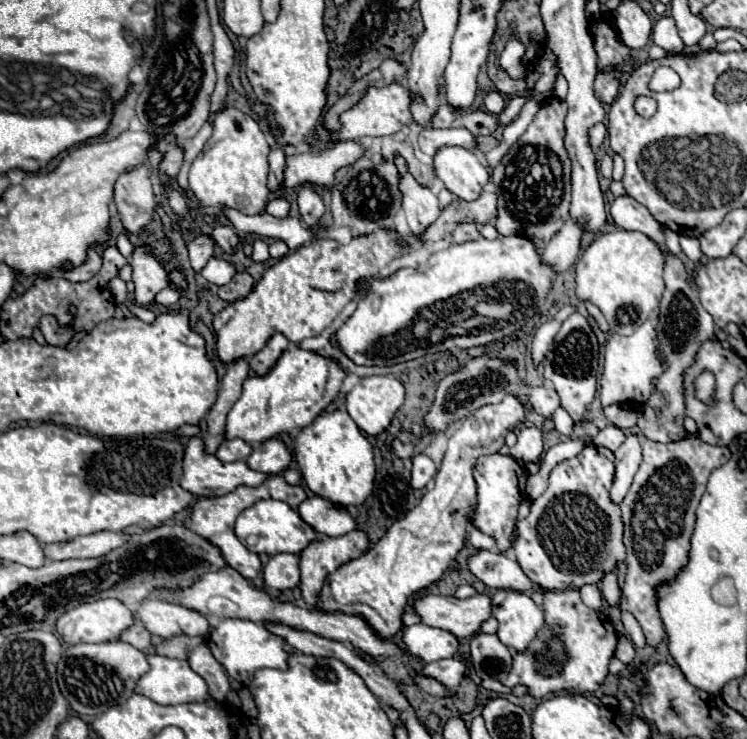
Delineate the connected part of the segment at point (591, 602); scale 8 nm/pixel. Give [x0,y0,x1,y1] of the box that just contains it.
[579,585,601,611]

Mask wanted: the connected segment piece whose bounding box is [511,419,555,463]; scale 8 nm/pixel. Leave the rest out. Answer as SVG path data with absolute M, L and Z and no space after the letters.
M545 419L541 427L523 427L517 433L517 445L511 447L511 457L521 463L535 463L543 453L543 435L555 429L553 419Z

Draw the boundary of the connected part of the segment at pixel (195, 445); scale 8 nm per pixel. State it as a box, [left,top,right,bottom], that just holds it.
[181,437,267,497]

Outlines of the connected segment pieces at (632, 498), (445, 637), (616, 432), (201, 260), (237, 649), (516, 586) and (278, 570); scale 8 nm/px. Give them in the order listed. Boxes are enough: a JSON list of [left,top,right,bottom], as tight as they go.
[[619,437,731,647],[403,623,459,663],[593,425,625,451],[187,235,214,273],[207,619,291,685],[469,551,533,593],[263,553,299,589]]

